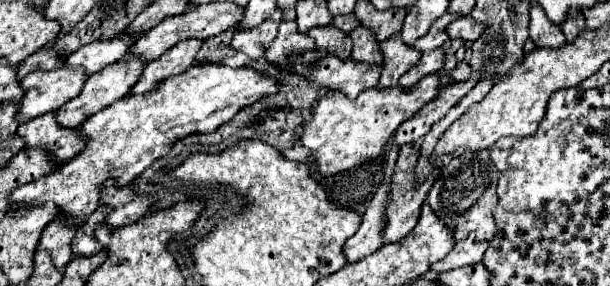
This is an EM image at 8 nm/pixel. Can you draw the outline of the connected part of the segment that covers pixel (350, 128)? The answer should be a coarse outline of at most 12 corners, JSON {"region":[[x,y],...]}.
{"region":[[410,89],[328,91],[298,141],[320,175],[376,159],[398,125],[436,99]]}

